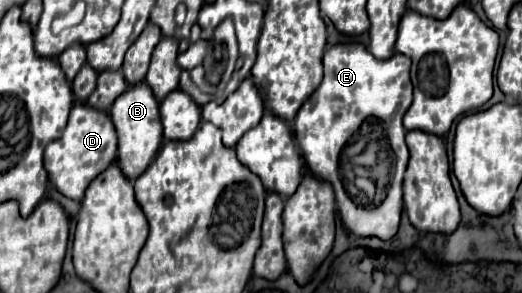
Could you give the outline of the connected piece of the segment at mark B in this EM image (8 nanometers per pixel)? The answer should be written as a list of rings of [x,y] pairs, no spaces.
[[[141,81],[137,85],[129,85],[127,91],[121,93],[115,99],[109,115],[113,119],[113,125],[115,125],[117,137],[119,137],[119,151],[117,151],[119,167],[129,179],[135,179],[155,159],[155,155],[157,155],[157,151],[159,151],[159,147],[163,143],[159,101],[155,99],[151,87]]]

